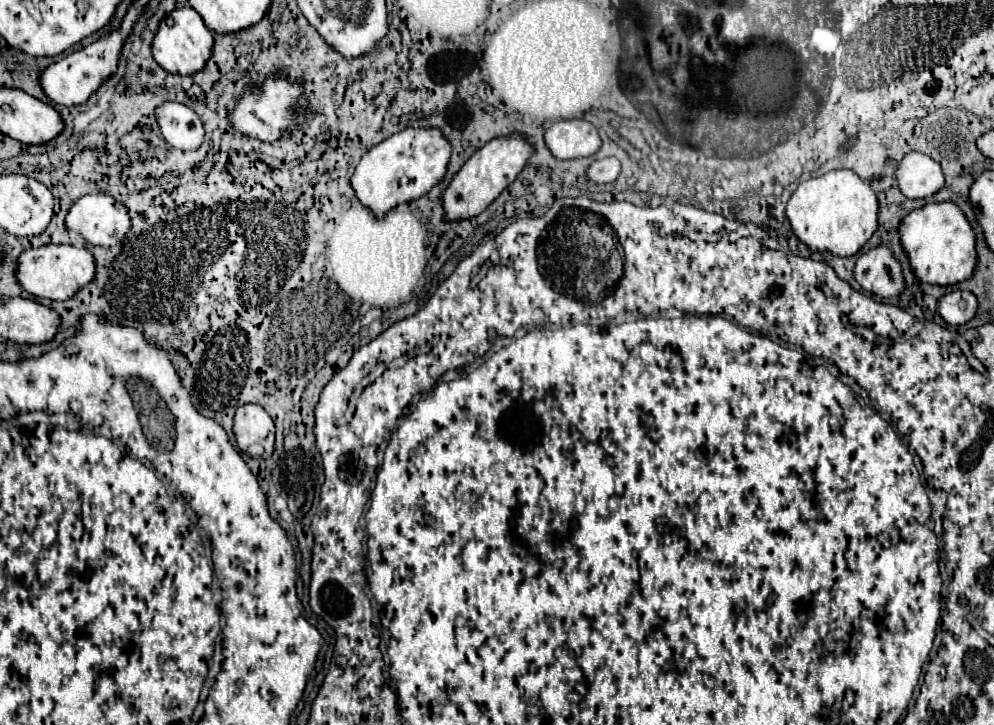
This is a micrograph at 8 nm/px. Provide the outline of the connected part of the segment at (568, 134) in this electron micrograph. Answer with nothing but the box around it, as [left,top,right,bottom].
[546,120,600,160]

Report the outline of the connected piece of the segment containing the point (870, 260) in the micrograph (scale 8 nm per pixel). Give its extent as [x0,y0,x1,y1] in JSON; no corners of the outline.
[854,246,906,298]

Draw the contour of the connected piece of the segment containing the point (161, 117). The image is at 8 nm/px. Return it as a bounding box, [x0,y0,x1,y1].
[156,102,204,150]

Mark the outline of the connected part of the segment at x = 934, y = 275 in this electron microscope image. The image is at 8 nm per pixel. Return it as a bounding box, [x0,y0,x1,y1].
[900,200,976,286]

